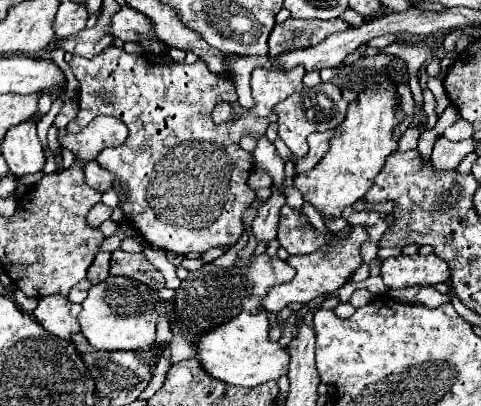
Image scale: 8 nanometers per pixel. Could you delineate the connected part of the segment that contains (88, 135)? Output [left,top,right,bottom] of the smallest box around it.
[60,117,128,161]

